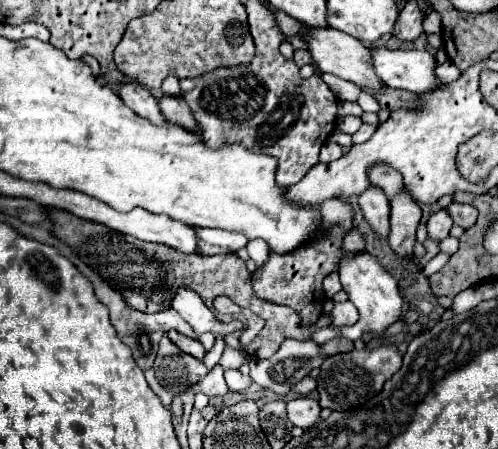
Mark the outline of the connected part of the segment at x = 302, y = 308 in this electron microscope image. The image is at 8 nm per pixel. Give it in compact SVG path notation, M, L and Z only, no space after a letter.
M336 227L336 229L332 229L330 235L320 237L318 241L310 243L308 247L296 249L288 255L270 253L270 259L266 261L266 265L262 265L260 269L256 269L252 273L256 297L276 303L276 305L292 307L304 319L304 323L318 319L322 315L322 309L326 303L326 295L322 291L322 281L326 275L336 271L336 265L340 263L342 237L344 237L342 229Z

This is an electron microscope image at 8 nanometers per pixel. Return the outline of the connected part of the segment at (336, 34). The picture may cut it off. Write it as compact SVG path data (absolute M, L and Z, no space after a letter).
M330 27L328 29L308 29L304 33L304 41L308 43L310 55L314 57L314 63L322 69L322 73L332 73L344 81L358 85L362 91L372 93L372 95L376 95L384 89L384 81L380 81L380 77L376 77L376 73L374 73L370 49L362 41L348 37L346 33L342 33L338 29L330 29Z

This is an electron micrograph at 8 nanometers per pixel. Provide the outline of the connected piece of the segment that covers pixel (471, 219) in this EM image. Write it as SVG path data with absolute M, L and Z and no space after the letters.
M452 203L452 205L448 207L448 211L450 211L450 217L454 219L454 223L460 225L460 227L464 227L464 229L472 227L472 225L476 223L476 217L478 217L478 211L476 211L474 205Z

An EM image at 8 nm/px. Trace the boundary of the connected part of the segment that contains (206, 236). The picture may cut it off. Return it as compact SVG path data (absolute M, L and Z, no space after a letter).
M196 229L200 239L200 253L202 255L218 255L218 253L236 253L238 249L246 247L248 239L242 233L220 231L220 229Z

